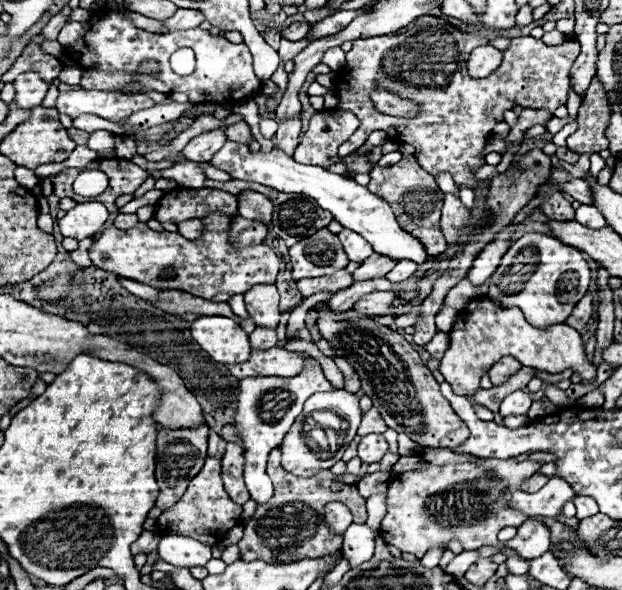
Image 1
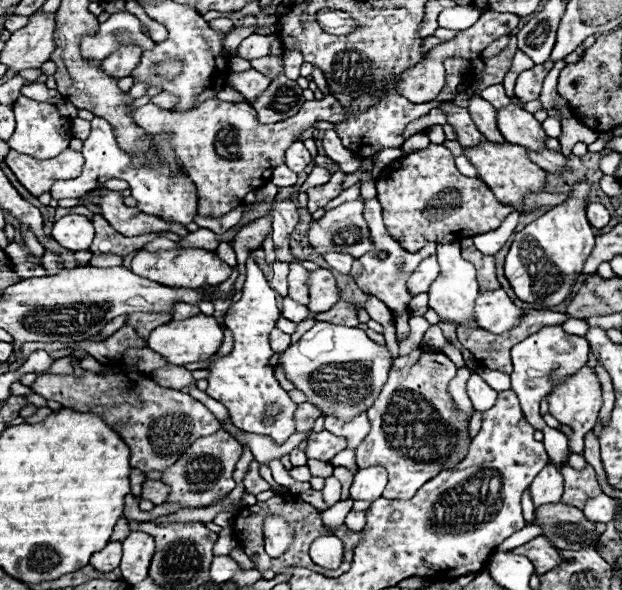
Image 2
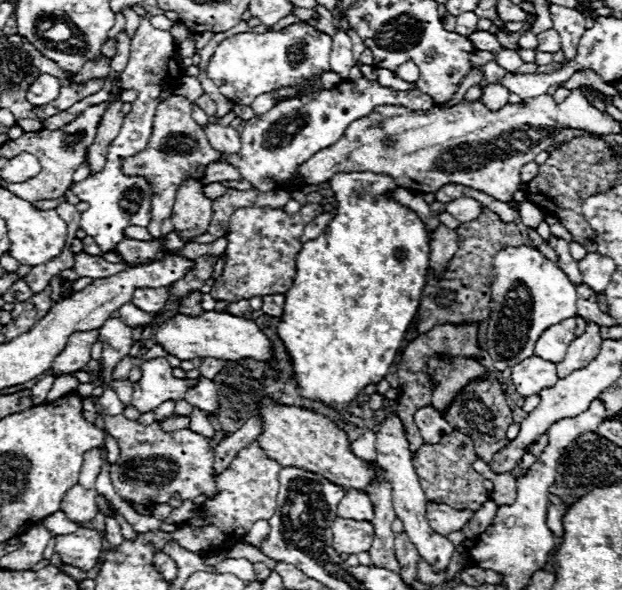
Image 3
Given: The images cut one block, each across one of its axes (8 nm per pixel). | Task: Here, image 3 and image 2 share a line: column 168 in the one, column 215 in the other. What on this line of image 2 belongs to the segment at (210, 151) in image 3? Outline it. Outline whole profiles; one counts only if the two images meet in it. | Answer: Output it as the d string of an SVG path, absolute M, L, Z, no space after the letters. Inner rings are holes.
M384 88L374 90L372 94L364 94L352 102L352 108L346 110L334 96L324 96L322 100L308 100L302 106L302 112L292 116L290 120L282 120L276 124L260 124L256 120L254 108L248 102L224 102L224 100L204 100L198 108L190 108L190 112L178 112L176 108L164 110L156 104L148 102L132 112L132 118L148 132L148 134L166 134L170 132L170 142L174 144L176 156L184 166L186 174L198 188L198 214L206 218L220 218L230 210L242 206L242 200L248 192L264 186L272 170L284 162L284 152L290 148L294 138L304 130L312 128L314 122L340 122L346 114L366 110L370 104L386 94Z

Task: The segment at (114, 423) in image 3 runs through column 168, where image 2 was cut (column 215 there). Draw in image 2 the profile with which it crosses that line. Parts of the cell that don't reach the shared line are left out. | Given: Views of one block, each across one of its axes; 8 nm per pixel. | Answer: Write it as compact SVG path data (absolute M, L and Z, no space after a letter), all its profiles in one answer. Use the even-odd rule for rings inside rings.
M224 430L196 440L174 466L162 472L162 482L172 488L166 502L180 502L184 506L208 506L222 494L228 494L236 486L232 472L240 454L242 446L238 444L238 440Z

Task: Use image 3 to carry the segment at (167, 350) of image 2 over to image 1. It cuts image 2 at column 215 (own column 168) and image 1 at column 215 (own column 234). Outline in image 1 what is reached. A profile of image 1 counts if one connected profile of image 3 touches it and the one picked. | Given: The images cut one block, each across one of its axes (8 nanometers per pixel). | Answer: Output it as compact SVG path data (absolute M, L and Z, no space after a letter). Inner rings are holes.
M198 318L192 322L192 338L220 364L242 364L250 358L248 334L232 318Z

